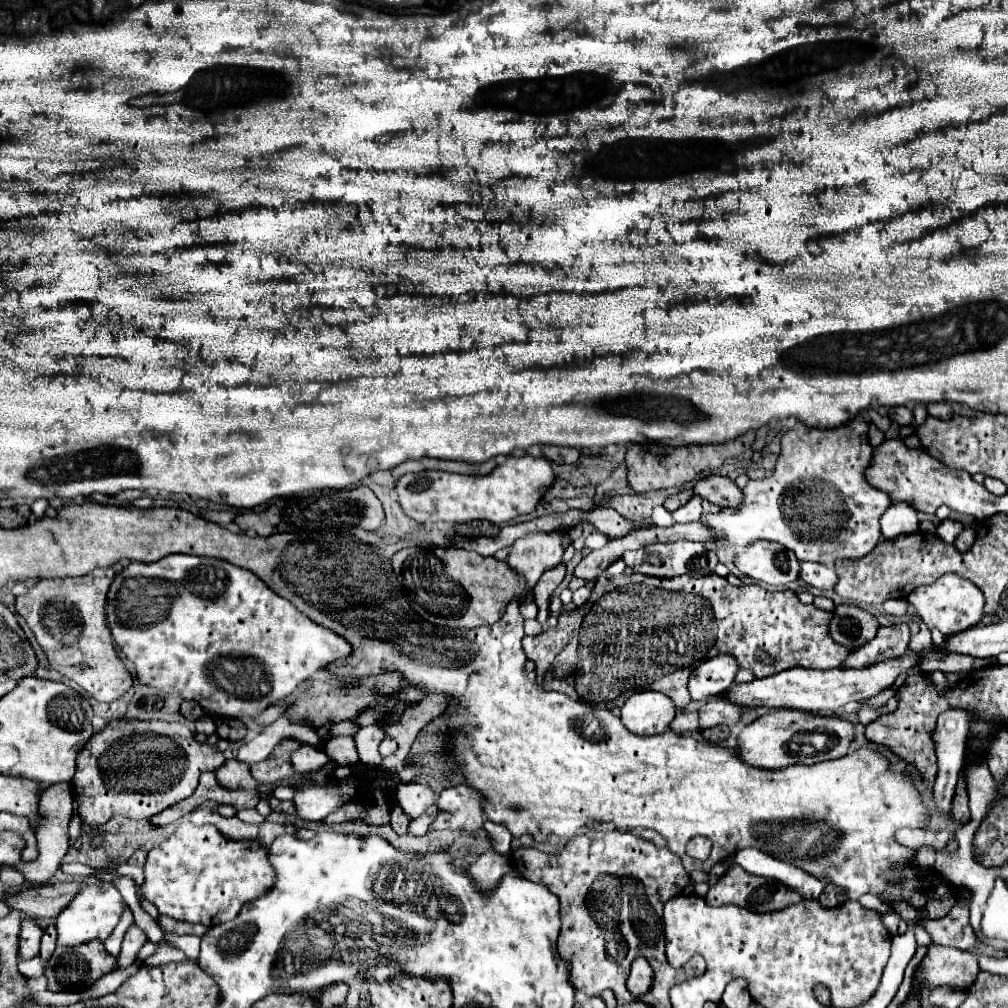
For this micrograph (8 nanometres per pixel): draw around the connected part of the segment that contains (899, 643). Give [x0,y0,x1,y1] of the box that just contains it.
[842,624,910,668]

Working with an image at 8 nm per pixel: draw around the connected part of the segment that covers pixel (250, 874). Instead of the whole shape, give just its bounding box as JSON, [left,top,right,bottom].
[140,820,274,928]

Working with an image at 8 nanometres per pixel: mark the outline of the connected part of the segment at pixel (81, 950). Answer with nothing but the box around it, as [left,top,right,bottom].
[46,940,116,992]

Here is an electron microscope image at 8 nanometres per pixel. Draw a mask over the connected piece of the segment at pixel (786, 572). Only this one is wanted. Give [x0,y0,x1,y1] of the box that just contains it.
[734,540,800,588]

